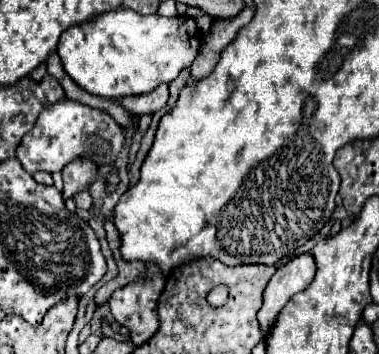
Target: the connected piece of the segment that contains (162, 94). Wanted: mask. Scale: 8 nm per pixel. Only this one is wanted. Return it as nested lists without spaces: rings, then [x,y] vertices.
[[[165,86],[165,88],[155,88],[149,94],[142,94],[135,98],[117,98],[113,102],[123,106],[125,110],[129,110],[131,114],[143,116],[143,114],[153,114],[153,112],[161,110],[167,104],[167,98],[169,98],[169,90]]]

